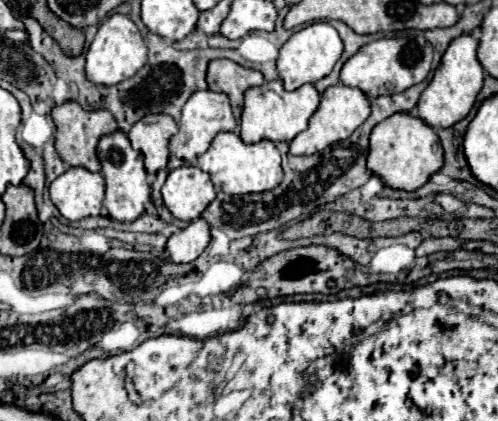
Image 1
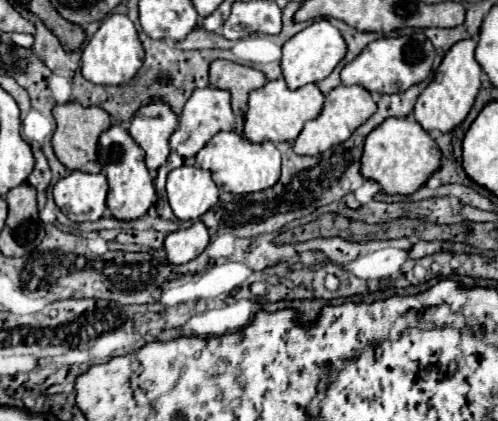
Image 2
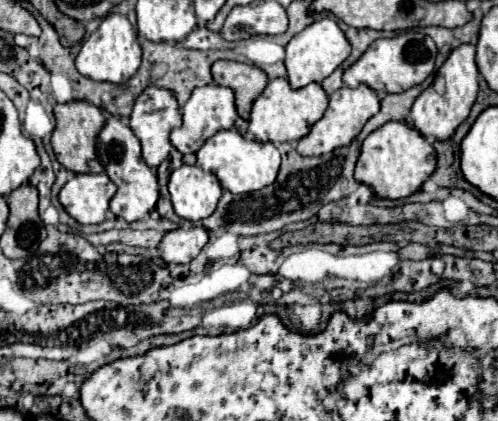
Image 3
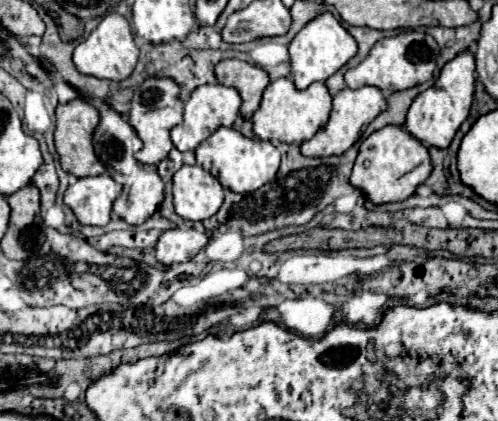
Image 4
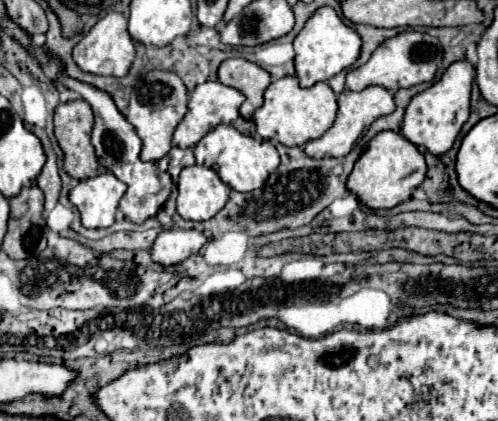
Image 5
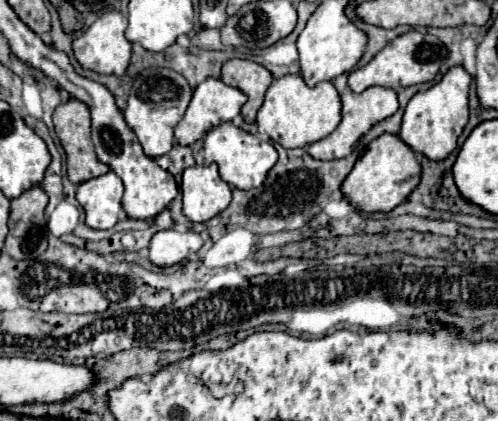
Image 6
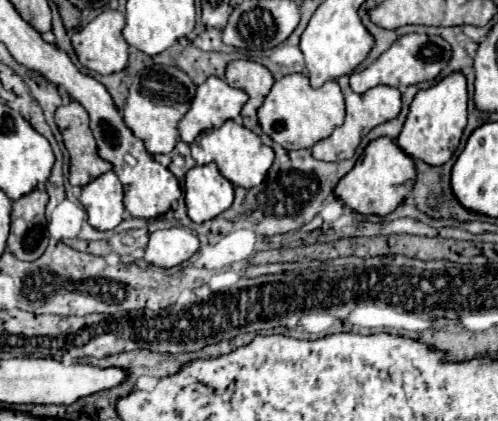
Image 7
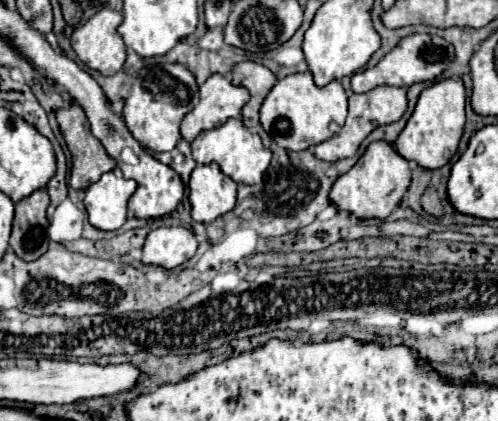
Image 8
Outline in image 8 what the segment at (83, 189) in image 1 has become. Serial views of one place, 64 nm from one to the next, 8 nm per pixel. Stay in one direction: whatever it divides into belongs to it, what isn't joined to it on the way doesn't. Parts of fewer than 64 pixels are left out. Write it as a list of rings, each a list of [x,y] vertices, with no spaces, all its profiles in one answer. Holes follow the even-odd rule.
[[[110,170],[110,172],[102,174],[98,182],[94,182],[86,188],[86,196],[84,196],[84,206],[88,212],[90,224],[98,230],[118,230],[126,222],[128,198],[134,194],[134,190],[136,190],[136,182],[126,180],[118,170]]]

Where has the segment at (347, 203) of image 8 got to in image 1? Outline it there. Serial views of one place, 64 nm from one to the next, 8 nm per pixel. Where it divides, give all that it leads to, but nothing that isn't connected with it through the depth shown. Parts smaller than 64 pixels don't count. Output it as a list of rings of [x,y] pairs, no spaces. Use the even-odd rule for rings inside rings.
[[[396,112],[390,118],[382,120],[374,126],[370,134],[370,154],[368,154],[368,168],[376,176],[382,178],[382,182],[390,188],[400,190],[418,190],[422,184],[428,182],[428,178],[438,172],[444,164],[444,150],[440,144],[438,134],[432,126],[424,124],[418,116],[412,116],[410,112]]]

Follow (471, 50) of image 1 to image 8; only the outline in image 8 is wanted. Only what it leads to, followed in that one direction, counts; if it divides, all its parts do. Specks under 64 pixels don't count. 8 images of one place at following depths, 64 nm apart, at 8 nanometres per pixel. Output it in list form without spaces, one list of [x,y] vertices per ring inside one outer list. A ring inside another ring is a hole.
[[[446,78],[422,90],[410,120],[406,122],[398,140],[394,142],[398,154],[404,156],[406,160],[418,162],[422,168],[434,170],[434,168],[442,168],[444,164],[448,164],[464,132],[464,124],[466,124],[464,106],[466,106],[466,88],[462,80]]]

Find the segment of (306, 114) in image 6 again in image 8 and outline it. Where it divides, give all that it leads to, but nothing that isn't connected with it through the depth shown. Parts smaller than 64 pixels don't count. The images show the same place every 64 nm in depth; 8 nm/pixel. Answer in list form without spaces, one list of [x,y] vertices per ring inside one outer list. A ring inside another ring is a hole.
[[[310,72],[290,74],[274,84],[260,108],[260,124],[270,138],[286,150],[306,150],[334,136],[332,126],[344,126],[348,100],[342,84],[332,80],[324,88],[318,88]]]

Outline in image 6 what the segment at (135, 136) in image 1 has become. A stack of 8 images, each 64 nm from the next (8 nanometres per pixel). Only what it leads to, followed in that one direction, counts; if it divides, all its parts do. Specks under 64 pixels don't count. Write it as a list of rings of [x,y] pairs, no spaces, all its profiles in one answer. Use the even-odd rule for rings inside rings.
[[[148,68],[134,78],[124,118],[126,124],[136,132],[146,156],[158,158],[172,150],[174,126],[182,120],[190,98],[192,98],[190,84],[186,82],[184,76],[180,76],[170,68]]]

